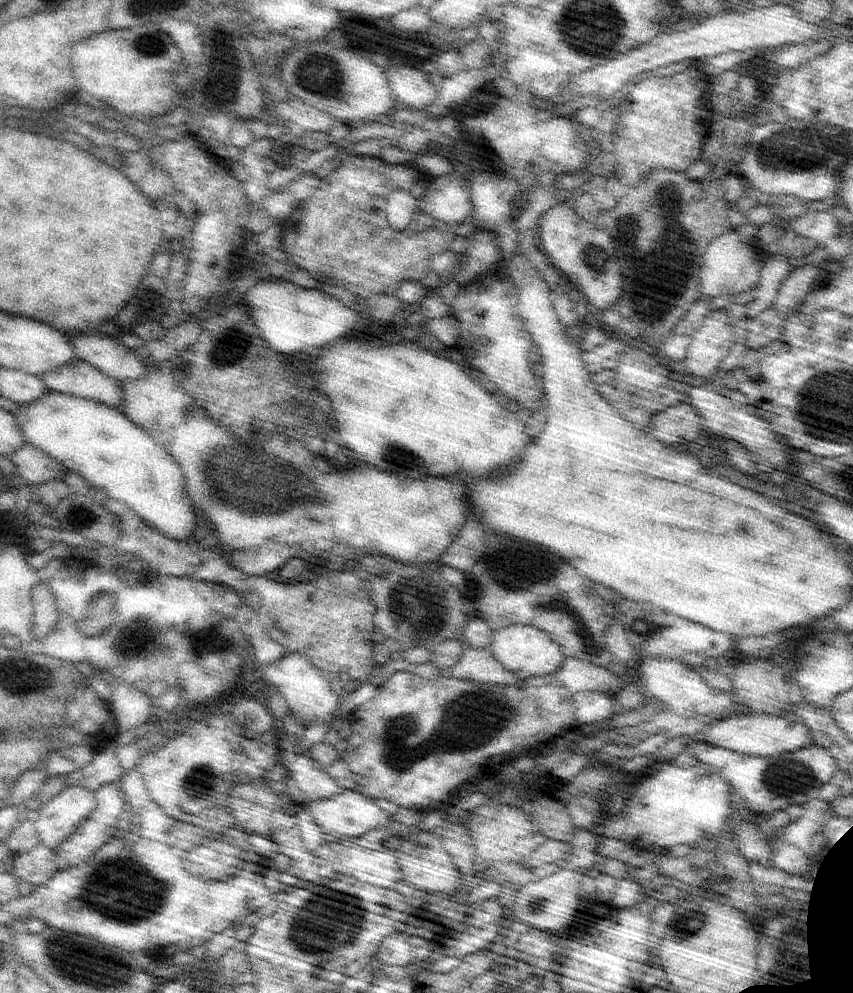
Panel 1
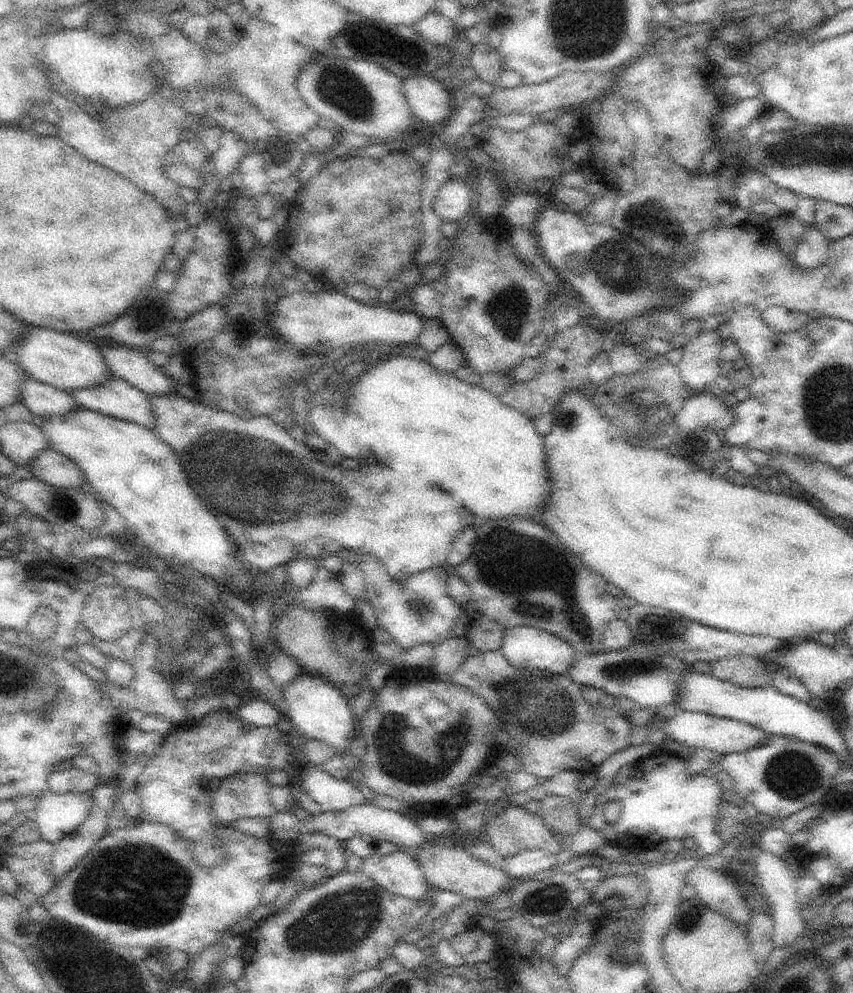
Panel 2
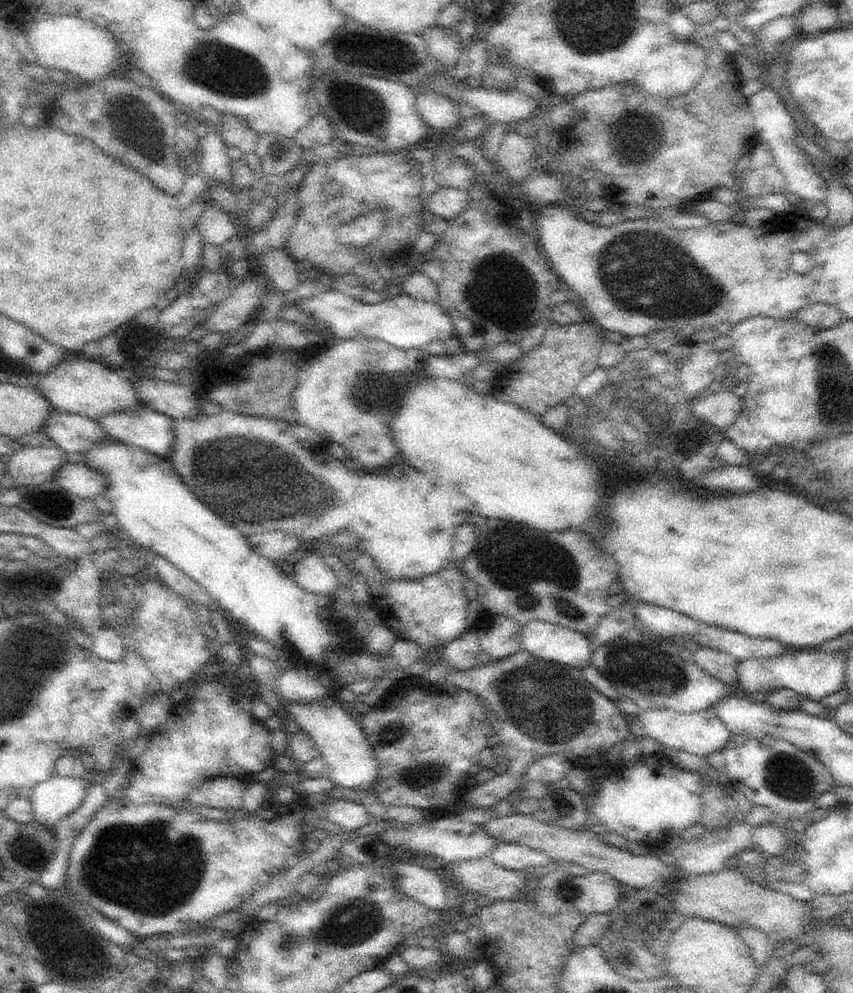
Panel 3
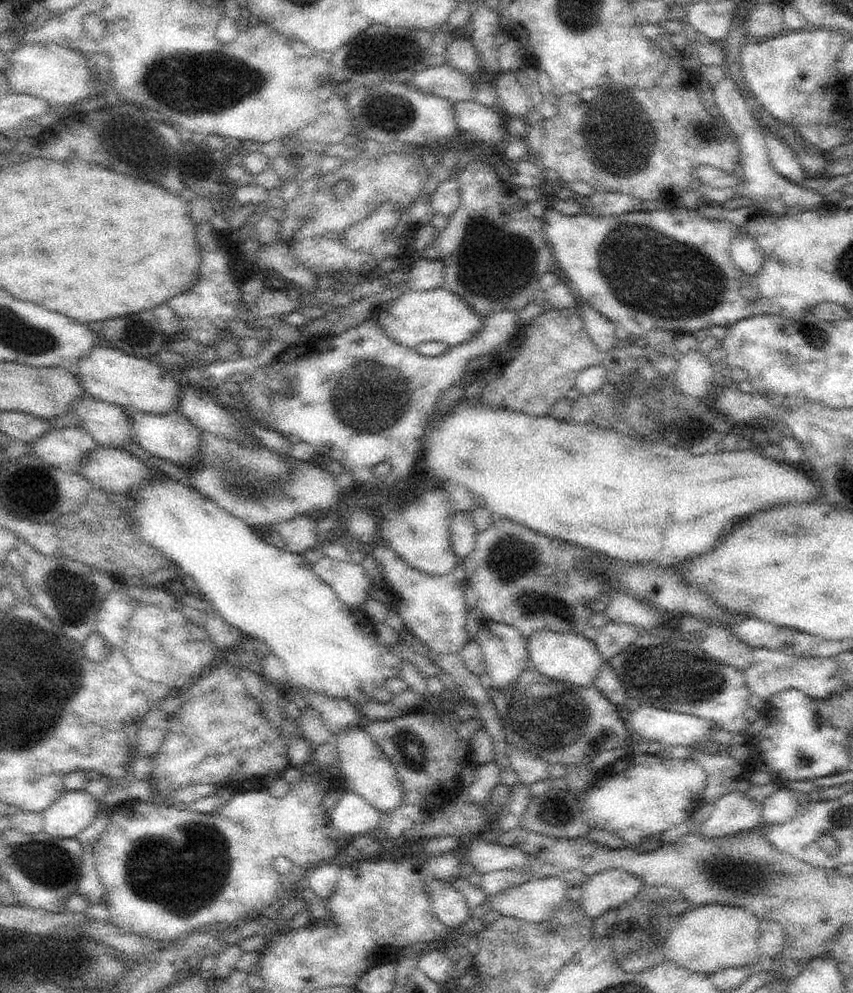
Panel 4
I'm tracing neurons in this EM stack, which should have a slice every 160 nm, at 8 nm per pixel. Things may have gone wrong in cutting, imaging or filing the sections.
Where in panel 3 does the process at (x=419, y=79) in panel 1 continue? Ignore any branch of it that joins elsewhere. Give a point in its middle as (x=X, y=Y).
(x=442, y=115)

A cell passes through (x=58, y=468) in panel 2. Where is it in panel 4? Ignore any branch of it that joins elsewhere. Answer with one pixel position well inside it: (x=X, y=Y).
(x=116, y=469)

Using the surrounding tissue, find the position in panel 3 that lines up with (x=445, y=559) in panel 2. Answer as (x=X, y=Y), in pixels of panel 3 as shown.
(x=451, y=557)

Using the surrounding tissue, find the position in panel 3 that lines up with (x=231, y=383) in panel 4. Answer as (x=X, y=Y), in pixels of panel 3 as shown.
(x=233, y=385)

